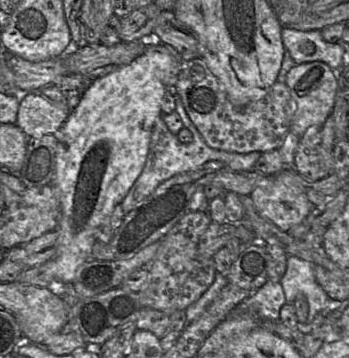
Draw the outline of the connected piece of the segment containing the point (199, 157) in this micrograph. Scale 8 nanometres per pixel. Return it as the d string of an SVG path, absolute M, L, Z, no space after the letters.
M175 95L175 104L175 111L179 114L184 127L192 133L193 140L188 144L181 143L177 136L170 132L163 121L162 116L159 116L156 119L151 134L149 153L147 155L143 170L121 202L124 214L127 214L136 208L138 204L147 198L162 182L174 175L196 170L206 162L214 160L223 162L226 167L229 167L232 170L252 171L255 163L262 154L256 151L246 154L234 153L209 147L196 126L188 117L178 95Z

